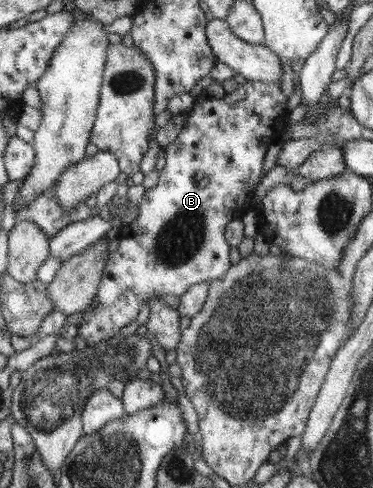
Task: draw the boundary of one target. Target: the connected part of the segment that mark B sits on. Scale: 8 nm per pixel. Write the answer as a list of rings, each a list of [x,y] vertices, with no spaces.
[[[246,80],[245,83],[238,84],[236,89],[224,94],[222,101],[224,101],[228,107],[220,107],[220,99],[211,98],[205,96],[205,94],[194,97],[193,105],[190,108],[185,126],[177,135],[175,142],[163,148],[163,151],[166,153],[166,164],[165,167],[159,171],[159,182],[156,186],[145,190],[145,194],[138,207],[136,219],[127,225],[128,233],[122,233],[122,235],[126,235],[126,237],[120,237],[118,249],[116,249],[114,253],[110,253],[109,259],[106,261],[106,268],[102,275],[100,288],[98,288],[97,296],[94,299],[94,301],[98,303],[96,310],[92,311],[87,308],[86,311],[88,310],[88,313],[77,327],[78,335],[84,338],[87,346],[96,346],[98,342],[116,336],[122,327],[126,327],[132,320],[136,319],[140,301],[147,301],[153,297],[161,298],[164,295],[177,295],[181,297],[190,286],[221,279],[230,270],[231,263],[229,253],[231,248],[226,242],[226,225],[228,225],[229,221],[242,218],[252,206],[252,197],[254,196],[256,185],[258,185],[262,175],[262,165],[268,147],[280,141],[283,137],[285,128],[288,126],[287,120],[291,111],[286,106],[287,97],[284,96],[280,86],[278,84],[267,84],[261,81]]]

